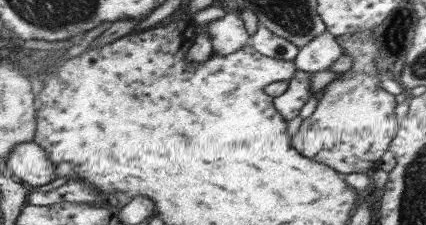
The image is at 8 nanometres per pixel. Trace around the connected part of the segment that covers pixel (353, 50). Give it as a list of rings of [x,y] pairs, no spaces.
[[[367,30],[337,35],[335,40],[343,48],[343,55],[352,58],[351,68],[341,72],[341,77],[323,88],[325,92],[317,101],[315,110],[301,121],[292,136],[295,138],[295,150],[303,150],[307,158],[327,164],[343,176],[372,173],[379,167],[379,158],[387,152],[398,127],[393,114],[395,99],[380,87],[380,75],[373,62],[377,44]]]

